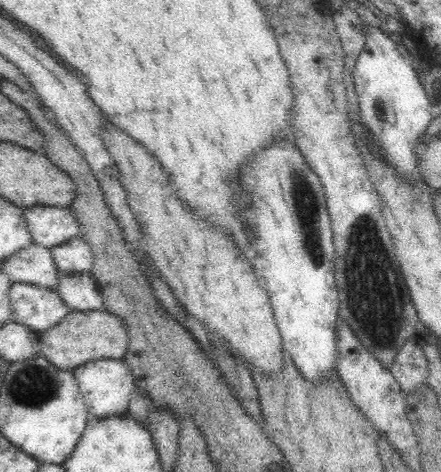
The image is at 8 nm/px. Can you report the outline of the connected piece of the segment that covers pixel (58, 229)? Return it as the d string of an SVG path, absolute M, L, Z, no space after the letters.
M23 207L23 217L33 242L49 249L79 236L80 225L69 207Z

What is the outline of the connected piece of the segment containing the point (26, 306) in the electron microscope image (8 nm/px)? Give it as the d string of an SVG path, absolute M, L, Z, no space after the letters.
M12 283L9 291L12 320L37 332L56 326L70 312L56 289Z

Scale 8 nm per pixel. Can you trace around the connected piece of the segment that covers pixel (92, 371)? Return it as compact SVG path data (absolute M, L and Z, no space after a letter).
M122 359L89 360L72 371L84 397L88 419L121 415L128 410L130 394L135 389L135 380L131 368Z

